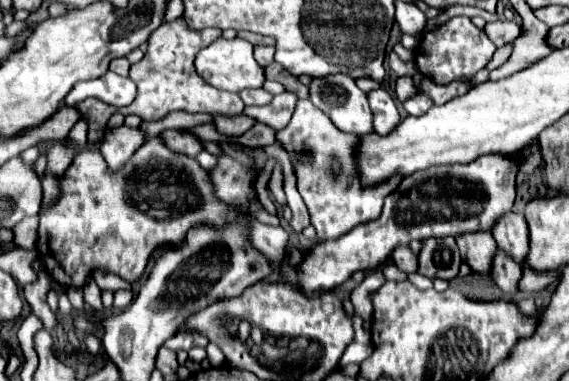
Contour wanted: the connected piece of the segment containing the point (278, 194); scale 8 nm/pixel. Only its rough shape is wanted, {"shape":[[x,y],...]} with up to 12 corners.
{"shape":[[277,161],[268,188],[278,213],[287,206],[283,174]]}

